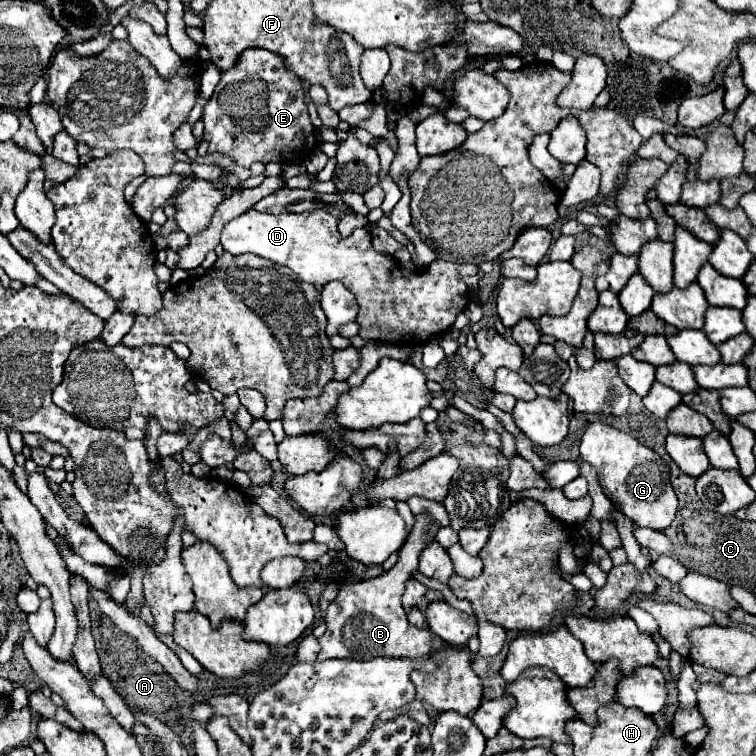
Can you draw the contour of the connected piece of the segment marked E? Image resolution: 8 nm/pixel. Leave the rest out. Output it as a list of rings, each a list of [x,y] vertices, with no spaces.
[[[249,49],[241,55],[237,65],[229,71],[223,71],[221,83],[215,87],[209,103],[203,111],[205,123],[205,137],[209,139],[209,153],[219,151],[233,157],[239,165],[251,167],[255,161],[289,161],[293,157],[305,157],[317,147],[315,127],[311,125],[307,105],[305,105],[305,91],[303,81],[287,69],[285,59],[281,55],[273,55],[271,51]]]

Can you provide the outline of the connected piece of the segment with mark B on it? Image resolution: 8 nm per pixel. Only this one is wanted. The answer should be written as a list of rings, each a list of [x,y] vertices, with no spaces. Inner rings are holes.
[[[431,513],[415,515],[415,525],[407,543],[399,549],[399,561],[383,575],[359,583],[343,585],[335,601],[325,611],[327,631],[319,639],[321,651],[317,659],[355,659],[369,661],[375,657],[425,657],[431,653],[431,633],[429,629],[413,627],[407,621],[407,615],[401,605],[405,593],[405,583],[413,579],[413,573],[419,569],[419,555],[435,539],[439,531],[437,521]]]

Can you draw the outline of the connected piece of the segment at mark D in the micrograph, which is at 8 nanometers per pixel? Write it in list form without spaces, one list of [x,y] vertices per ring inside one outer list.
[[[255,209],[245,211],[237,219],[225,223],[221,231],[221,245],[233,255],[253,253],[259,257],[265,257],[277,265],[285,265],[293,269],[301,279],[309,283],[329,283],[329,281],[341,281],[357,299],[359,303],[359,315],[357,323],[361,325],[361,337],[363,339],[375,339],[385,343],[397,343],[397,345],[423,345],[429,337],[441,335],[451,329],[455,317],[467,307],[469,303],[469,287],[461,277],[465,275],[477,275],[477,265],[471,263],[449,263],[443,259],[433,261],[427,269],[416,271],[406,278],[400,266],[395,263],[393,257],[375,253],[371,247],[371,233],[367,227],[359,227],[353,231],[347,239],[339,237],[339,231],[335,227],[335,217],[327,211],[311,211],[311,213],[281,213],[281,215],[269,215]]]

